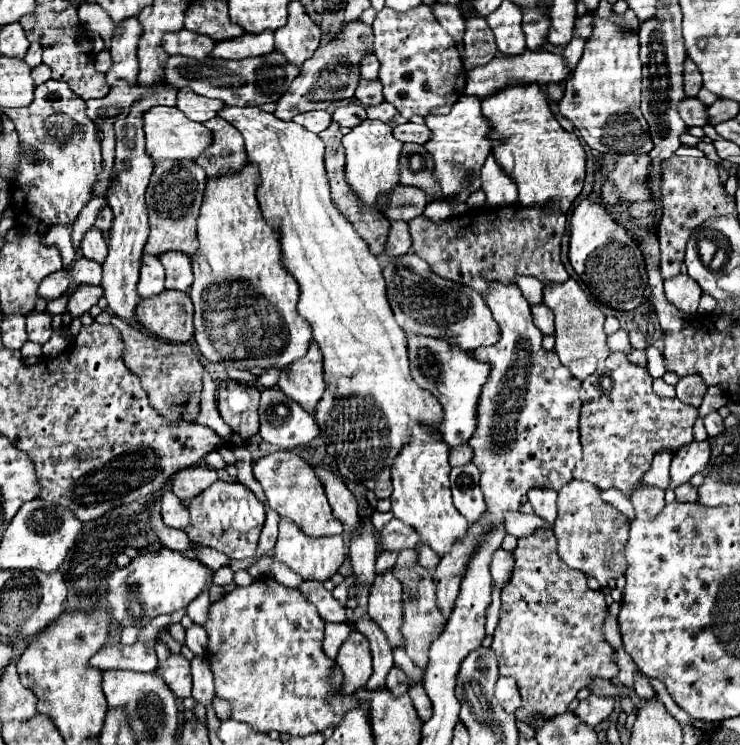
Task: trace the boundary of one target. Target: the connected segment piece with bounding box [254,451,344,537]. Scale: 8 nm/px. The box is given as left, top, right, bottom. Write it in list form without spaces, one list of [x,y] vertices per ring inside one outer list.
[[[274,451],[260,457],[254,463],[254,477],[262,485],[270,507],[290,521],[294,521],[310,537],[340,535],[344,529],[340,521],[332,515],[332,507],[326,499],[322,483],[314,475],[312,467],[292,451]]]

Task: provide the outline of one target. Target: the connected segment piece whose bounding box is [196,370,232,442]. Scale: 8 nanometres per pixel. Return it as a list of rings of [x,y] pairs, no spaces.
[[[204,371],[202,376],[203,389],[201,393],[201,412],[197,417],[197,423],[209,426],[216,431],[222,439],[230,442],[231,428],[225,424],[219,414],[216,405],[216,389],[217,386],[211,378],[208,371]]]

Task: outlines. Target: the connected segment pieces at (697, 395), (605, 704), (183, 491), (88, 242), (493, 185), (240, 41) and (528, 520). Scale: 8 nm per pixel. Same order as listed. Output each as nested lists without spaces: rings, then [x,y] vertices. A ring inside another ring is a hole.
[[[700,375],[682,377],[682,379],[678,381],[678,385],[676,385],[676,397],[678,397],[682,403],[694,405],[694,407],[700,407],[704,393],[706,393],[706,385],[704,385],[704,381],[700,379]]]
[[[590,695],[588,699],[580,701],[580,705],[576,707],[576,717],[580,721],[584,721],[590,727],[596,727],[598,723],[602,723],[610,713],[614,711],[614,699],[610,697],[598,697],[598,695]]]
[[[188,467],[188,469],[180,469],[172,477],[170,489],[178,495],[180,501],[186,501],[186,499],[202,493],[216,479],[218,479],[218,473],[214,469],[208,469],[208,467]]]
[[[90,229],[84,239],[82,239],[82,255],[84,257],[90,257],[92,261],[98,261],[100,265],[104,263],[104,257],[108,255],[108,245],[106,245],[106,239],[104,235],[98,231],[98,229]]]
[[[490,155],[482,167],[482,189],[486,193],[486,201],[492,207],[504,207],[518,203],[516,183],[504,173],[504,169]]]
[[[264,31],[260,35],[242,35],[236,39],[216,43],[210,57],[222,59],[244,59],[244,57],[260,57],[274,51],[274,33]]]
[[[520,511],[516,513],[506,513],[506,533],[514,535],[514,537],[526,537],[530,533],[534,533],[536,529],[552,529],[552,525],[548,525],[544,519],[532,515],[524,515]]]

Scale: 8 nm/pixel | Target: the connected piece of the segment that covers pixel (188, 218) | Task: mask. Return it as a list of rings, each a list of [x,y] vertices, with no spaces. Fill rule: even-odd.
[[[158,161],[146,189],[146,207],[150,217],[150,237],[144,247],[148,255],[162,255],[168,251],[182,251],[192,257],[198,249],[196,219],[202,205],[206,173],[194,161]]]

